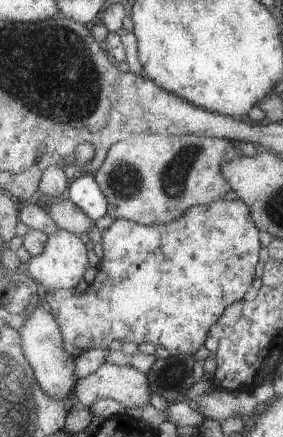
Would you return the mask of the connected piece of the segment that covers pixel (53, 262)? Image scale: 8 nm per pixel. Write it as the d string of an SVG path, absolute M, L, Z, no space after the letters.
M57 229L48 235L47 244L38 255L30 256L27 261L26 274L46 289L73 289L81 280L89 280L92 270L89 267L89 244L81 240L81 236L72 232Z

